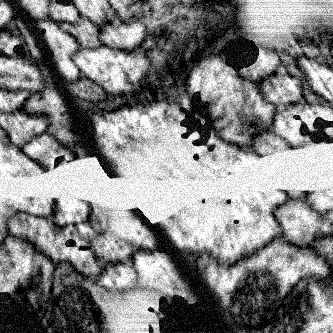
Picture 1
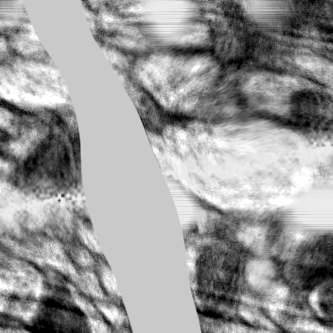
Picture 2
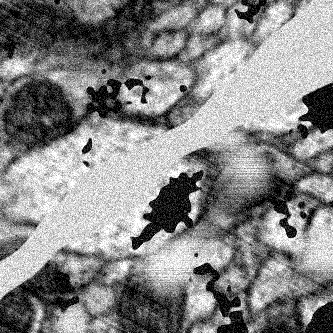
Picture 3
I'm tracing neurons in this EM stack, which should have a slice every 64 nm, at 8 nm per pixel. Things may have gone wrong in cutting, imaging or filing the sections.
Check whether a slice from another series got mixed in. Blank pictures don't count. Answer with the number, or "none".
none

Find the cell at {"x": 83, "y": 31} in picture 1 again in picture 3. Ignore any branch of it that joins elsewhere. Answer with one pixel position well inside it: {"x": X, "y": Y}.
{"x": 195, "y": 46}

